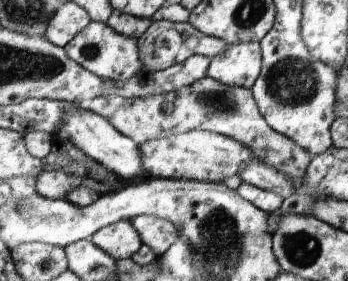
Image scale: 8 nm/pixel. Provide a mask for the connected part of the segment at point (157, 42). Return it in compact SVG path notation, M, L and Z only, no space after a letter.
M155 21L154 24L147 29L147 32L138 38L138 45L144 71L154 73L155 71L167 70L176 64L186 61L193 55L207 55L211 58L216 57L221 54L229 44L226 40L220 39L219 37L203 34L203 31L197 30L189 21L184 23Z

